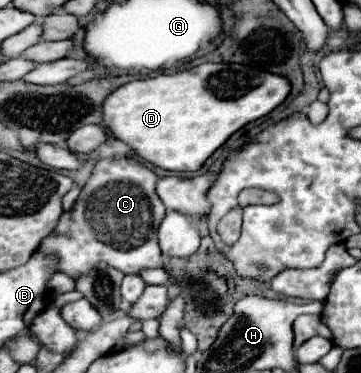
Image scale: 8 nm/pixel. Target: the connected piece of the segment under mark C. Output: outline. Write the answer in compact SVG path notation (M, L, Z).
M133 157L99 159L93 175L81 189L73 211L65 211L37 251L57 257L57 271L79 279L99 263L111 265L123 275L139 275L143 269L161 269L163 257L157 245L157 229L167 213L155 195L157 175Z

